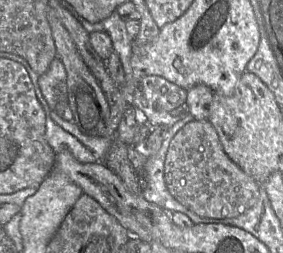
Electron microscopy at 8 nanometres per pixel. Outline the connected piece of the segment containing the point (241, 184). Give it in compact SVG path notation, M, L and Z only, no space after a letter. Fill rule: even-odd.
M192 120L174 135L165 157L164 178L170 194L201 217L237 217L258 201L263 188L227 156L208 120Z

